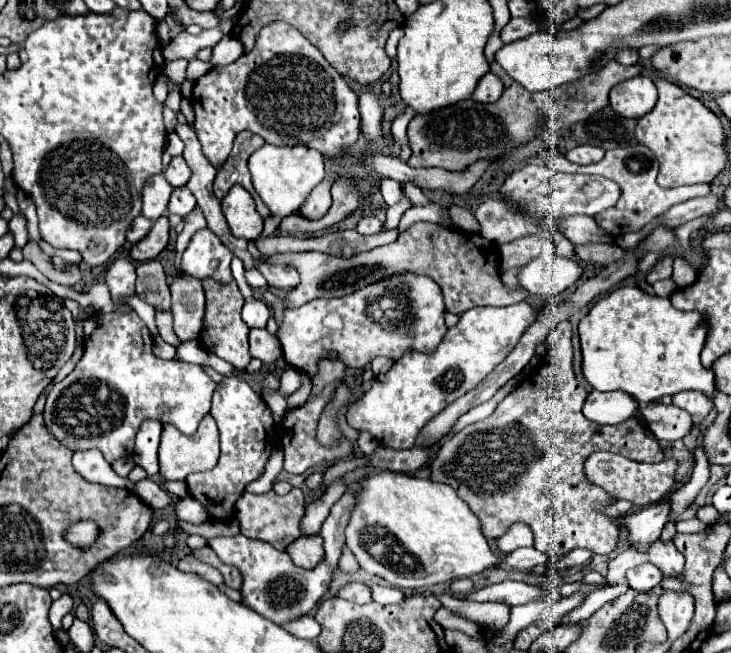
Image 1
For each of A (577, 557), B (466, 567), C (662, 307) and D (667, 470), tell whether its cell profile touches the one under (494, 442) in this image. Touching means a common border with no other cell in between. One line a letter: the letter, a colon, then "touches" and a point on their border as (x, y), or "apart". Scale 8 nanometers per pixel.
A: touches (579, 547)
B: touches (464, 501)
C: touches (597, 422)
D: touches (614, 453)

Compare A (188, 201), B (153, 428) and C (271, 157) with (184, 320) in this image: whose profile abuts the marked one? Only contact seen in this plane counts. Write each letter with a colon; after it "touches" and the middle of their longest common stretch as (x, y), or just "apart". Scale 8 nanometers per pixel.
A: apart
B: apart
C: apart

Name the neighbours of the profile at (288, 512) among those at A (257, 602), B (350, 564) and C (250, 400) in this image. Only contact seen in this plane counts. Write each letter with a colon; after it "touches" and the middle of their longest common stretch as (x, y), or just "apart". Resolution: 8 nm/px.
A: touches (262, 540)
B: apart
C: touches (235, 503)

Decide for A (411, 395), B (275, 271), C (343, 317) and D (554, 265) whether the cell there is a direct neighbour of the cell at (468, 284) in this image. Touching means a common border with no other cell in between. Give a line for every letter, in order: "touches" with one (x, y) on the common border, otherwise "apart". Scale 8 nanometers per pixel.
A: touches (493, 306)
B: touches (296, 271)
C: touches (375, 282)
D: touches (525, 290)

